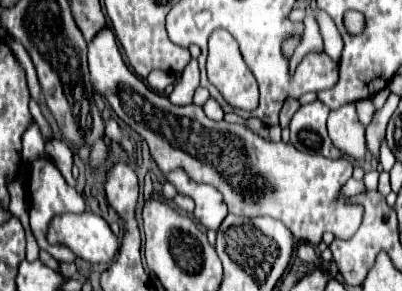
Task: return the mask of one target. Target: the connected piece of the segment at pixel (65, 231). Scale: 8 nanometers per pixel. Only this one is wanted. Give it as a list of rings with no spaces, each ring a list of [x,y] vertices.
[[[94,213],[56,215],[48,227],[52,245],[68,245],[70,251],[90,263],[110,263],[120,247],[108,223]]]

